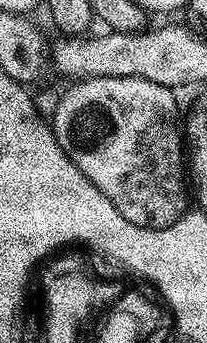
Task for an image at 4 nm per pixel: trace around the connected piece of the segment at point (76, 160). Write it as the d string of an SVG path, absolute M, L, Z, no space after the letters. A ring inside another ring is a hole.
M135 76L84 78L71 86L74 87L69 87L62 93L61 100L53 111L53 119L51 118L53 136L59 141L63 153L71 157L71 161L81 170L83 177L87 177L87 181L91 181L91 185L95 185L95 189L99 189L99 193L103 193L103 197L107 197L107 201L111 201L111 205L115 205L115 209L119 209L119 213L123 213L123 217L127 217L131 225L147 229L163 229L175 225L175 221L179 221L179 217L183 217L191 207L191 191L187 186L187 151L183 146L182 128L181 131L177 128L177 99L173 96L176 94L155 81L137 79Z

